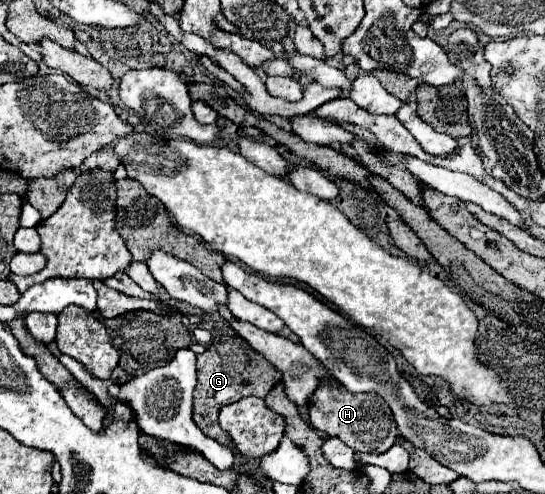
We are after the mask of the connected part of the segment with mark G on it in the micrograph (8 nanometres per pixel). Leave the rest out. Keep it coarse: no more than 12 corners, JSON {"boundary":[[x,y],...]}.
{"boundary":[[231,333],[197,355],[193,421],[231,445],[223,405],[265,397],[279,369]]}

